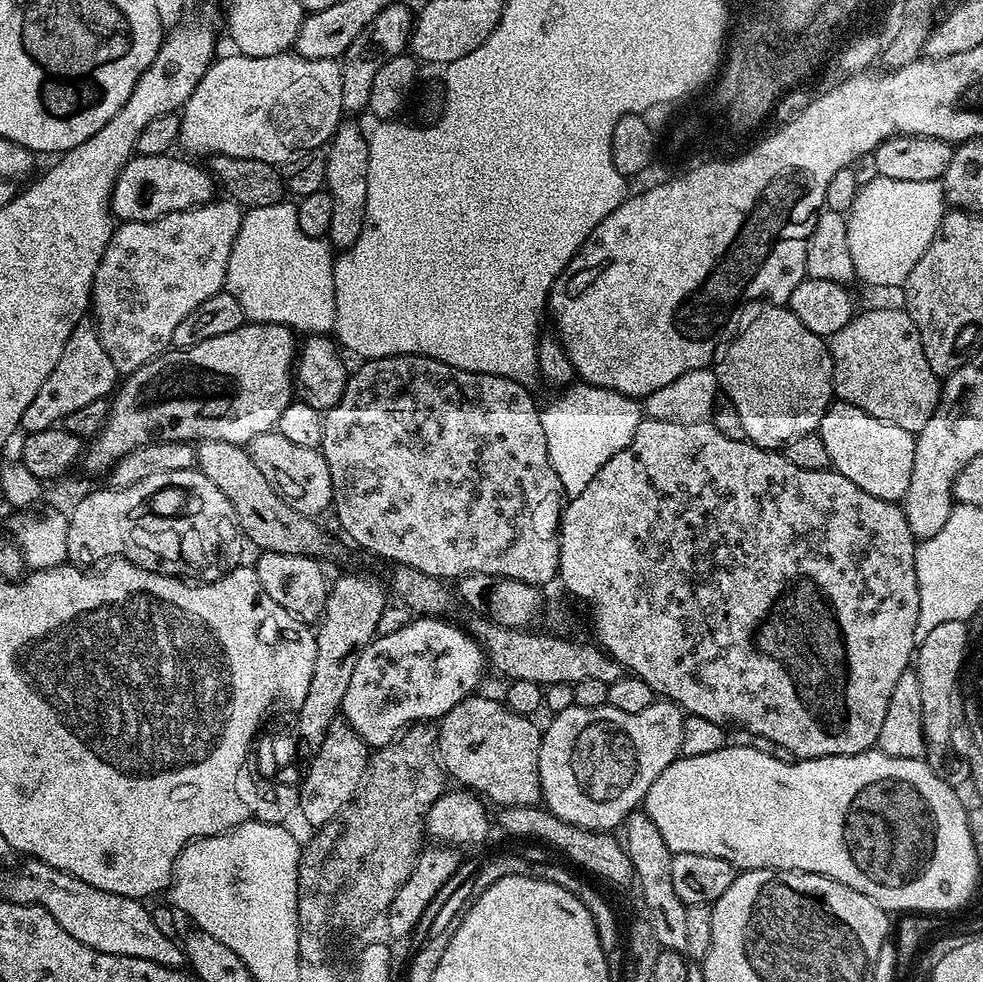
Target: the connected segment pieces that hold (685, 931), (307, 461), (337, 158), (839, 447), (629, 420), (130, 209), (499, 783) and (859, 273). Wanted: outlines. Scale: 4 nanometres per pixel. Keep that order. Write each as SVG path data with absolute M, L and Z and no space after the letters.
M637 810L628 815L622 825L622 843L628 850L632 863L635 883L640 883L640 896L644 899L646 917L654 928L655 937L661 949L666 952L686 953L686 942L690 939L690 929L686 926L686 910L688 905L678 898L674 891L674 877L670 874L670 866L674 853L662 842L662 834L658 834L658 826L649 818L647 812Z
M275 430L258 434L246 446L250 458L254 458L254 466L262 470L266 482L283 500L290 502L294 510L303 516L319 517L319 512L332 508L332 483L330 482L330 466L326 466L326 458L319 448L298 446L282 438Z
M341 123L336 133L332 136L326 148L324 157L326 162L326 178L324 183L326 190L334 198L334 211L330 217L330 230L327 239L331 247L336 250L352 248L354 242L358 240L358 234L362 234L362 226L366 218L366 178L368 177L368 136L360 133L360 128L356 124Z
M836 400L826 410L818 431L835 472L850 478L854 486L866 490L866 494L874 494L874 498L903 501L910 490L910 474L914 474L916 438L910 430L902 430L894 422L874 418L874 414L866 414L858 406Z
M583 382L565 387L557 396L560 396L557 400L543 405L540 417L542 430L546 430L550 462L558 474L558 482L562 482L565 497L571 498L590 486L590 478L594 478L618 450L630 446L634 430L638 430L642 419L642 404L639 399Z
M136 154L118 174L112 191L112 214L120 222L157 220L166 214L197 208L200 204L210 204L217 192L218 185L207 167L199 168L188 160L179 160L176 154L166 156Z
M473 694L465 698L462 702L458 702L458 706L454 706L444 716L440 717L438 721L438 731L436 733L437 742L436 750L439 753L440 763L443 765L445 773L449 777L452 776L457 780L457 785L463 786L465 789L471 790L481 797L491 800L500 804L499 807L533 807L541 801L541 786L540 786L540 775L538 774L538 754L540 753L541 738L543 731L540 726L536 726L532 721L531 717L516 713L512 709L506 706L503 701L498 701L488 696L480 696L481 694Z
M873 175L871 179L872 180L865 179L863 183L861 183L858 194L854 198L854 206L846 214L846 219L848 221L846 238L850 242L850 258L854 258L854 270L856 271L857 281L862 282L862 280L865 280L866 283L873 284L876 288L899 289L906 282L910 270L914 270L918 258L922 258L922 254L928 249L930 242L936 238L936 231L946 211L944 186L940 180L931 180L930 182L898 182L898 178L886 178L885 176L877 175Z

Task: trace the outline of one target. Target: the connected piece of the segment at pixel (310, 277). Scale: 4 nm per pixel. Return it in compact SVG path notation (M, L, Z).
M281 202L244 212L224 282L249 321L287 324L303 334L328 334L336 326L333 263L333 253L323 239L302 234L296 204Z

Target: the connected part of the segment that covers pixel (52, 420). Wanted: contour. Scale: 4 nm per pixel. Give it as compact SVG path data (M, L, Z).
M85 318L78 326L74 326L62 350L62 358L58 358L58 366L50 370L46 382L42 382L42 390L38 390L38 394L34 394L34 402L26 406L20 419L20 428L25 433L55 428L67 416L74 414L74 410L82 410L82 406L90 406L90 402L105 399L117 384L118 373L114 362L110 362L110 354L106 354L98 338L95 323Z

